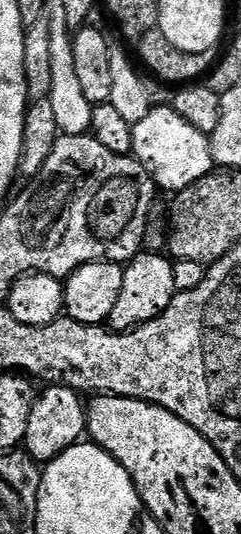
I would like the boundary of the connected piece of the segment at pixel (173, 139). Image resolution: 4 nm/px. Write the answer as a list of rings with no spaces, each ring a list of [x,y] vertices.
[[[157,104],[148,112],[146,119],[132,126],[131,156],[146,167],[146,171],[161,190],[179,191],[198,183],[213,172],[212,145],[209,134],[190,127],[167,104]]]

